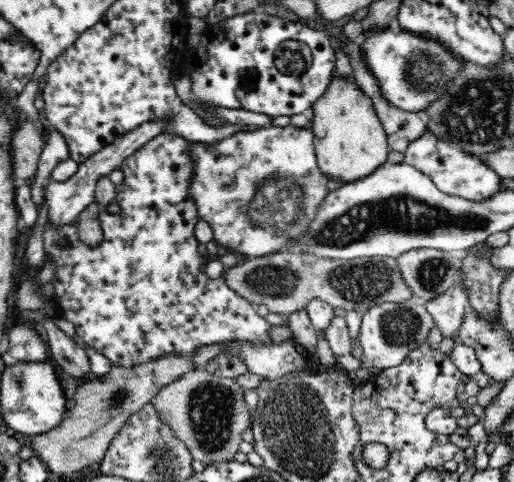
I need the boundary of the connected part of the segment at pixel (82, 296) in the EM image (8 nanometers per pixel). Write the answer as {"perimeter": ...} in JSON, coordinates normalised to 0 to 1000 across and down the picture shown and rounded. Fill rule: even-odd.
{"perimeter":[[[315,276],[302,282],[288,299],[280,299],[272,311],[265,311],[253,328],[245,328],[233,344],[233,353],[241,359],[239,378],[233,384],[226,384],[226,421],[233,425],[235,438],[232,442],[208,444],[198,442],[195,448],[195,467],[200,477],[200,502],[191,512],[175,512],[163,508],[152,492],[152,461],[144,456],[142,465],[105,471],[101,463],[91,456],[86,481],[86,508],[88,508],[88,548],[93,548],[97,539],[107,544],[109,566],[105,568],[105,581],[101,587],[109,600],[105,614],[111,616],[105,622],[105,633],[113,624],[109,658],[115,668],[140,672],[146,676],[146,685],[152,697],[160,699],[165,714],[185,722],[191,730],[196,730],[200,739],[206,739],[218,757],[255,763],[270,759],[272,755],[284,755],[327,739],[331,732],[342,732],[344,739],[377,739],[379,730],[391,718],[412,716],[428,710],[442,710],[444,705],[473,705],[475,710],[506,710],[510,716],[529,716],[525,703],[525,680],[529,674],[518,666],[510,656],[502,654],[494,637],[486,627],[467,616],[455,602],[449,602],[438,587],[434,575],[416,579],[407,577],[397,566],[397,535],[395,510],[379,492],[379,469],[389,456],[385,438],[375,417],[375,411],[368,405],[368,386],[372,365],[375,357],[375,340],[372,340],[372,324],[368,317],[370,295],[352,282],[340,278]],[[123,500],[136,504],[132,510],[119,510]]]}

